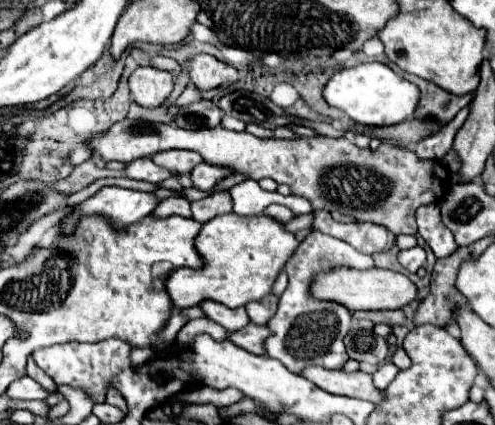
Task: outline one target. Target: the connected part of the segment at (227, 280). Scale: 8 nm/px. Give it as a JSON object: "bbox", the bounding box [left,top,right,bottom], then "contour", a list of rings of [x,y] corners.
{"bbox":[165,213,299,309],"contour":[[[235,213],[219,215],[217,219],[211,219],[209,223],[205,223],[201,227],[199,235],[195,237],[195,249],[203,259],[203,267],[175,269],[165,279],[165,289],[167,289],[175,309],[195,307],[203,301],[217,301],[217,303],[223,303],[223,305],[235,309],[235,307],[249,303],[251,299],[263,299],[271,291],[279,271],[283,269],[283,265],[287,263],[287,259],[291,257],[291,253],[297,247],[299,247],[299,241],[295,239],[295,235],[287,233],[281,223],[277,223],[275,219],[271,219],[267,215],[257,215],[257,217],[241,217]]]}

